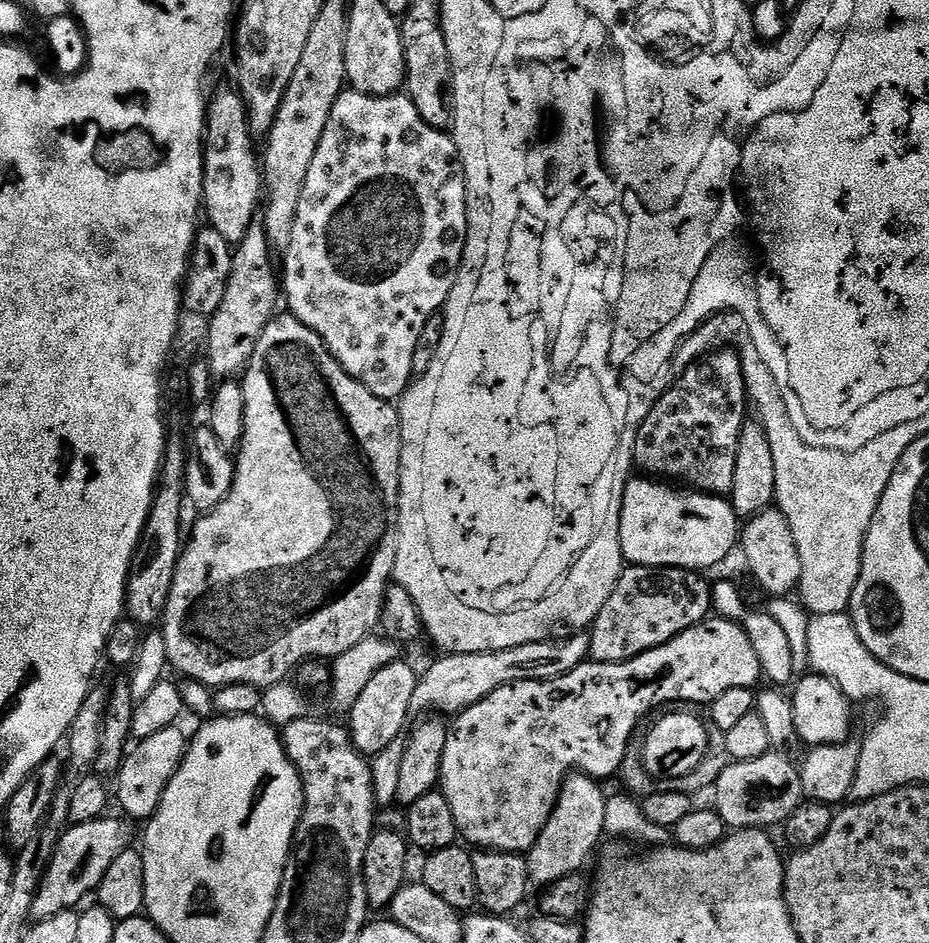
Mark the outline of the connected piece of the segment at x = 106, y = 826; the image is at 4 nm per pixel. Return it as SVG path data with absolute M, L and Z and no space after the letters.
M101 818L91 820L85 824L72 824L63 833L60 844L52 849L52 859L47 861L42 879L48 883L48 890L36 889L36 895L32 898L31 915L37 921L46 920L52 915L57 915L68 909L75 909L79 900L84 900L88 895L99 889L104 875L110 870L114 858L118 858L120 852L129 851L132 840L133 825L127 819L108 820Z

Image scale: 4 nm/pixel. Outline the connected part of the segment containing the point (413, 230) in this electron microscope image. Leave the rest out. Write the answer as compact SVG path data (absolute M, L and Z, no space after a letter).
M355 90L342 91L330 110L325 132L306 174L297 218L294 219L293 237L290 238L290 244L286 249L288 257L284 260L284 268L282 264L282 296L286 304L288 300L287 311L324 339L324 345L332 351L333 358L355 380L362 382L378 398L389 402L399 401L414 379L412 367L416 364L416 351L420 348L420 339L428 328L428 319L435 312L437 315L448 302L448 295L452 292L455 276L463 260L466 240L467 183L453 137L447 131L440 131L424 122L407 94L371 96Z

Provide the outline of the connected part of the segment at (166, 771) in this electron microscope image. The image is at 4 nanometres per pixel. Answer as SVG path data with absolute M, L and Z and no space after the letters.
M180 726L163 728L158 734L150 734L139 741L136 749L129 751L118 770L120 775L120 792L118 788L118 804L129 812L133 821L148 820L155 817L160 809L162 794L166 794L166 786L170 786L170 778L184 761L190 743L189 733L184 733Z

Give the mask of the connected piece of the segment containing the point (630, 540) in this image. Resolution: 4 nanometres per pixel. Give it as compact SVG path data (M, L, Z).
M656 478L643 479L629 479L622 490L620 541L629 565L705 570L722 563L732 547L737 547L742 524L723 495L685 490Z

